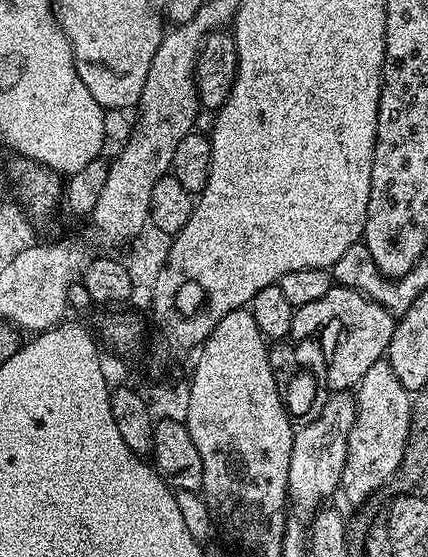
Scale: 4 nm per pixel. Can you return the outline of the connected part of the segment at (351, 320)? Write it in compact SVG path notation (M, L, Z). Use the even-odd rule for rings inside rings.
M334 285L319 301L296 308L289 330L295 340L317 335L321 342L321 355L325 358L325 383L333 393L345 393L356 388L358 381L379 361L389 349L393 336L395 316L383 305L367 299L355 289Z

